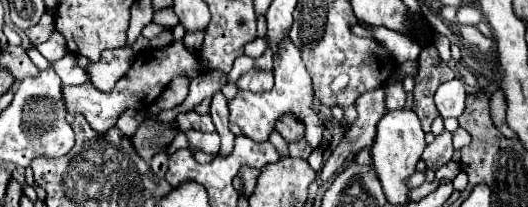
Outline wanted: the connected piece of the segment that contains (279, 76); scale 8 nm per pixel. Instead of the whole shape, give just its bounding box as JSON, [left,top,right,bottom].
[227,35,331,149]

